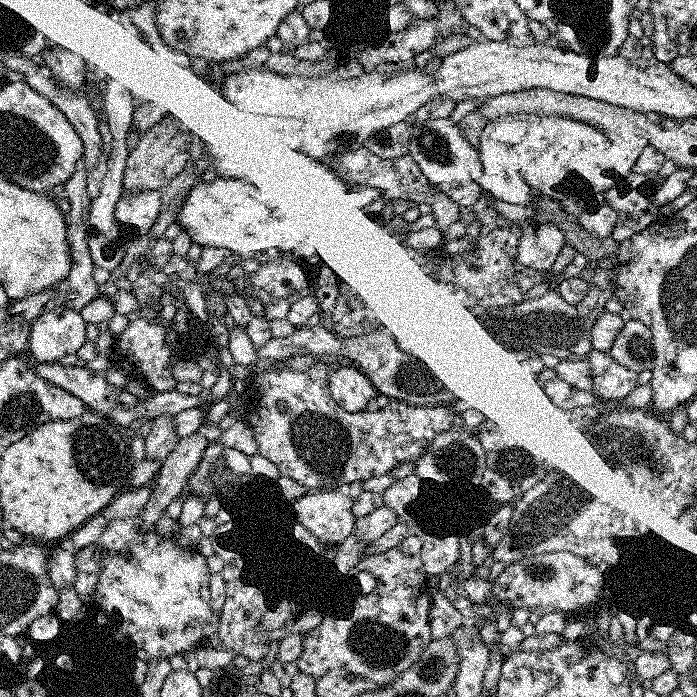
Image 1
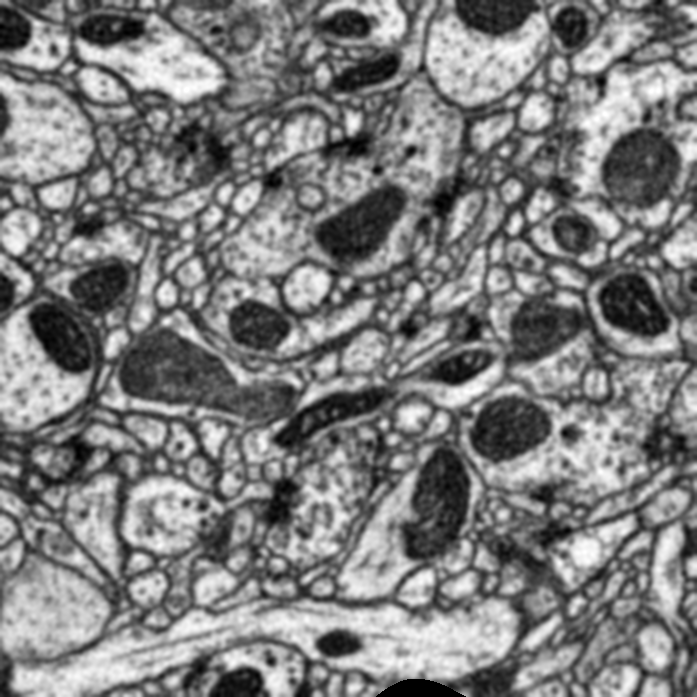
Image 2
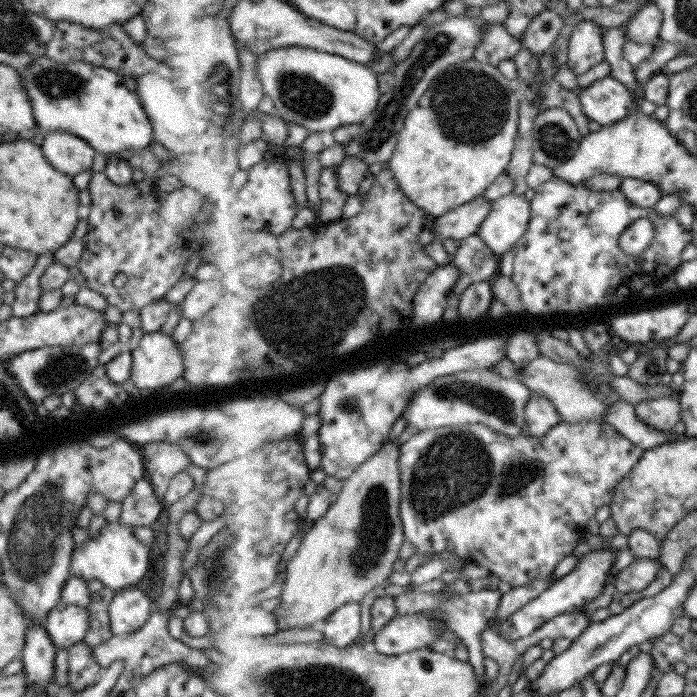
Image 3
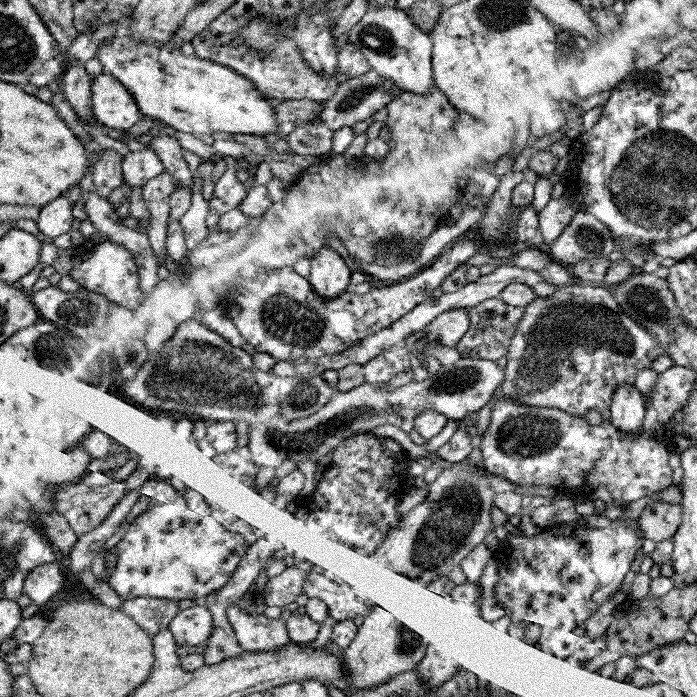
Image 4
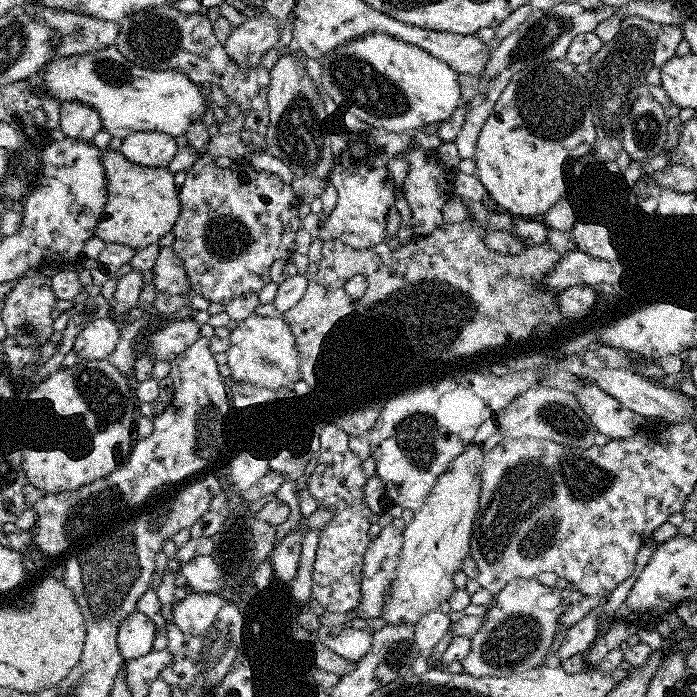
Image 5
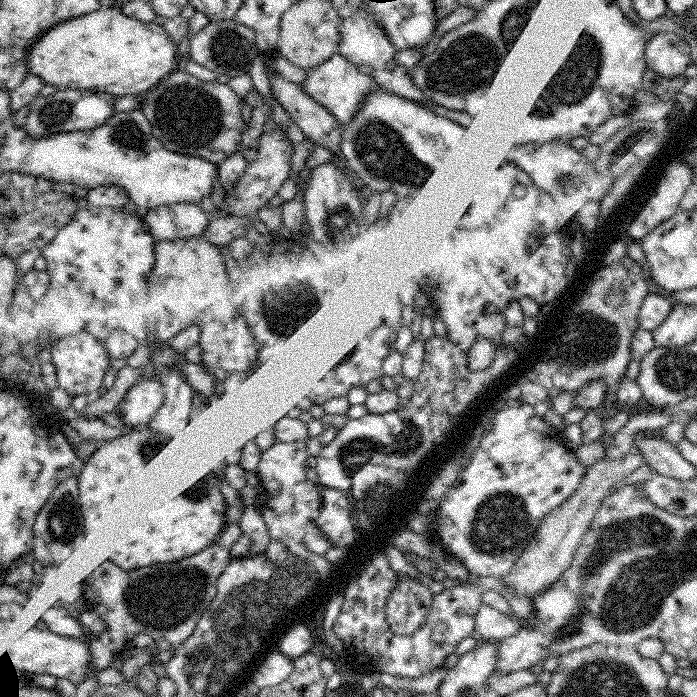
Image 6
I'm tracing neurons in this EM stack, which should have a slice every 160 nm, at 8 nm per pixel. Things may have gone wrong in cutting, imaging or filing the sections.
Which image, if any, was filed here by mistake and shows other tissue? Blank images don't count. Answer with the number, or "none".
none

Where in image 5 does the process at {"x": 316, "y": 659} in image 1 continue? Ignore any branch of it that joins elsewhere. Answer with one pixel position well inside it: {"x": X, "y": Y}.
{"x": 339, "y": 482}

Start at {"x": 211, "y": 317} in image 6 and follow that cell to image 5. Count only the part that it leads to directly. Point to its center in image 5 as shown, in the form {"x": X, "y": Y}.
{"x": 170, "y": 276}

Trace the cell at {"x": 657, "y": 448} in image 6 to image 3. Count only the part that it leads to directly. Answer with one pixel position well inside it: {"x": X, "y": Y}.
{"x": 539, "y": 415}

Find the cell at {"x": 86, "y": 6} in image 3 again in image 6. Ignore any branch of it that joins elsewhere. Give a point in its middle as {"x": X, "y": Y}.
{"x": 107, "y": 53}

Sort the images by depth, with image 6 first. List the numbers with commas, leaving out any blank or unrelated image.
6, 5, 3, 2, 4, 1

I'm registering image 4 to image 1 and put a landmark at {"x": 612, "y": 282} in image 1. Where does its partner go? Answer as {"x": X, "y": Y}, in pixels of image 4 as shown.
{"x": 551, "y": 179}

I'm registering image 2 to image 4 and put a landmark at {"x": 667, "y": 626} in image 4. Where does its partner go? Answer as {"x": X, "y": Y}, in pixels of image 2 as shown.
{"x": 645, "y": 622}

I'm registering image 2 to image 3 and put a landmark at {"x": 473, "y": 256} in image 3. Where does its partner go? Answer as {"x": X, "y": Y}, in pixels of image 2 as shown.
{"x": 518, "y": 150}

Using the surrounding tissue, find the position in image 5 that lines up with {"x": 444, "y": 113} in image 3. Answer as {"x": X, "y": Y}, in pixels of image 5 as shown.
{"x": 525, "y": 108}

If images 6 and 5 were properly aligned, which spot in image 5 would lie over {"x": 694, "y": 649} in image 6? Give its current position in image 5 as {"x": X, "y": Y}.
{"x": 600, "y": 579}

